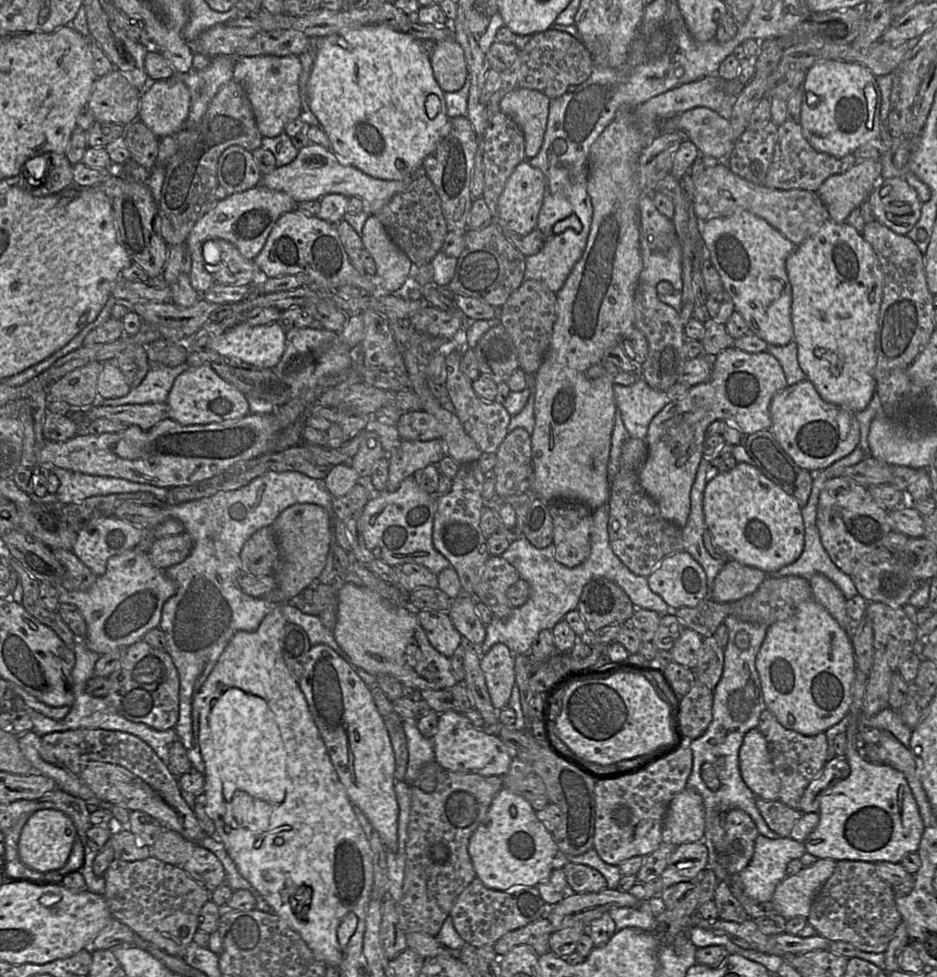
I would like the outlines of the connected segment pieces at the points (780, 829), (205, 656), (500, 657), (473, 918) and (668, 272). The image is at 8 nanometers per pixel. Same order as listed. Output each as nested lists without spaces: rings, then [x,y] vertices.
[[[756,797],[755,804],[769,828],[780,837],[789,837],[791,830],[804,814],[781,801],[766,801]]]
[[[268,471],[239,489],[219,491],[210,497],[161,507],[168,511],[170,518],[183,523],[184,533],[193,540],[193,548],[185,560],[164,570],[175,582],[176,592],[164,603],[158,627],[165,634],[165,651],[170,655],[180,680],[179,718],[174,730],[187,750],[192,767],[203,775],[205,767],[199,742],[195,746],[193,743],[192,700],[236,632],[257,630],[262,619],[280,607],[287,622],[303,628],[312,646],[328,645],[350,662],[336,643],[333,632],[323,625],[319,616],[305,614],[289,602],[273,603],[261,597],[251,597],[238,585],[238,578],[242,575],[240,553],[253,533],[271,526],[282,511],[294,504],[316,504],[334,517],[332,499],[323,480],[310,478],[298,471]]]
[[[496,643],[486,654],[481,655],[480,668],[493,707],[496,710],[507,707],[512,688],[516,684],[514,654],[505,644]]]
[[[475,877],[457,897],[449,915],[453,920],[454,928],[467,944],[476,948],[494,947],[496,941],[506,933],[524,927],[540,917],[546,917],[549,906],[554,905],[547,905],[535,886],[514,885],[508,890],[494,890],[486,887],[479,878]]]
[[[640,235],[643,269],[640,282],[656,286],[661,281],[668,281],[676,290],[682,290],[682,249],[676,242],[667,252],[655,253],[648,245],[646,236]]]

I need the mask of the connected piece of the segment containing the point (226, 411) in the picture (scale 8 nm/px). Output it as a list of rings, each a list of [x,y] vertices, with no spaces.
[[[210,366],[189,367],[179,374],[166,401],[169,418],[181,425],[205,425],[239,419],[249,412],[246,395],[229,383]]]

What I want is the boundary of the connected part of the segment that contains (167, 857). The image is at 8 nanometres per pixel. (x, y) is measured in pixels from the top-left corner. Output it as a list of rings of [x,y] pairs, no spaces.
[[[164,829],[150,847],[150,856],[158,860],[182,867],[191,857],[196,844],[185,840],[179,833]]]

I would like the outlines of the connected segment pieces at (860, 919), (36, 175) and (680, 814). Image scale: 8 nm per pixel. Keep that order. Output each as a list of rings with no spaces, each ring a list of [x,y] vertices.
[[[853,860],[836,861],[832,875],[813,900],[806,919],[817,934],[831,942],[846,942],[862,952],[884,953],[902,922],[894,898],[892,886],[879,878],[875,864]]]
[[[55,152],[26,161],[21,176],[23,186],[39,197],[56,194],[67,187],[75,186],[73,164],[65,154]]]
[[[685,788],[668,805],[662,828],[662,842],[679,846],[701,842],[705,835],[705,807],[701,795]]]

